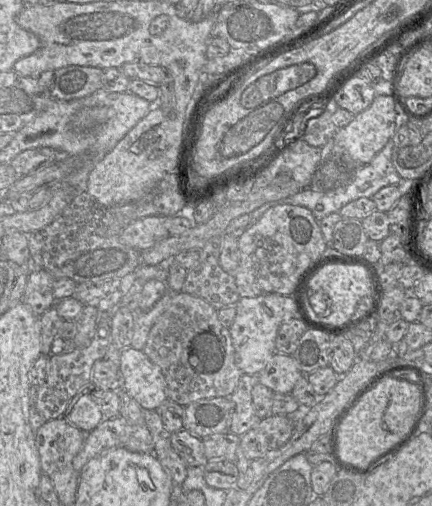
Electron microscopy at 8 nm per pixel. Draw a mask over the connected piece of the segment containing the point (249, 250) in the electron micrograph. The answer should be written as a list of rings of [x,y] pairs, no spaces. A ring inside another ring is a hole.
[[[291,204],[268,209],[237,241],[240,263],[234,278],[240,297],[269,293],[290,295],[302,272],[327,248],[319,222],[312,212],[306,207]]]

